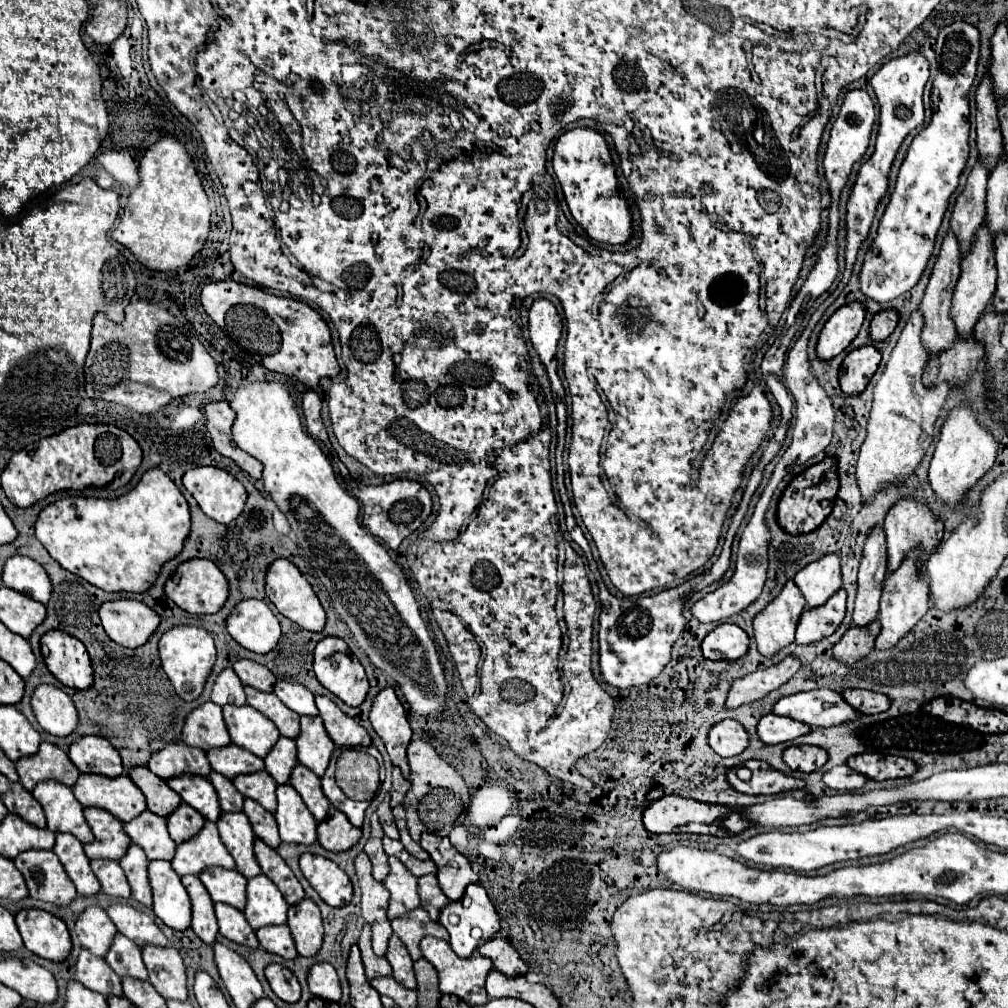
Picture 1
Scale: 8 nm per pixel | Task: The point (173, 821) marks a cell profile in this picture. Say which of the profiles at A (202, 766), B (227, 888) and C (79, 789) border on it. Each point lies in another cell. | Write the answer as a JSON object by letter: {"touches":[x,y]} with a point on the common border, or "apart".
{"A":"apart","B":"apart","C":"apart"}

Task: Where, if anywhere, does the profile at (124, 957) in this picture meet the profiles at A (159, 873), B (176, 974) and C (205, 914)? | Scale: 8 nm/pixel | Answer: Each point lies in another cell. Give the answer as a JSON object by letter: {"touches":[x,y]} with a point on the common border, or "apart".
{"A":"apart","B":{"touches":[144,964]},"C":"apart"}

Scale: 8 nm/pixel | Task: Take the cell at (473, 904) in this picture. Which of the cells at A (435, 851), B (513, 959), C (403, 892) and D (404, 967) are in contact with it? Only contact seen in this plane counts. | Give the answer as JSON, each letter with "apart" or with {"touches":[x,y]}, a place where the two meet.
{"A":{"touches":[464,891]},"B":{"touches":[485,942]},"C":"apart","D":"apart"}

